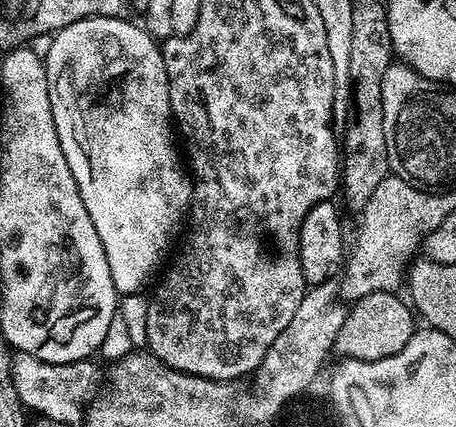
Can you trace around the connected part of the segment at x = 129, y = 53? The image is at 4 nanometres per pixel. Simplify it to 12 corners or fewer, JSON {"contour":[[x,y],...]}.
{"contour":[[84,18],[44,51],[118,295],[193,200],[158,39]]}

